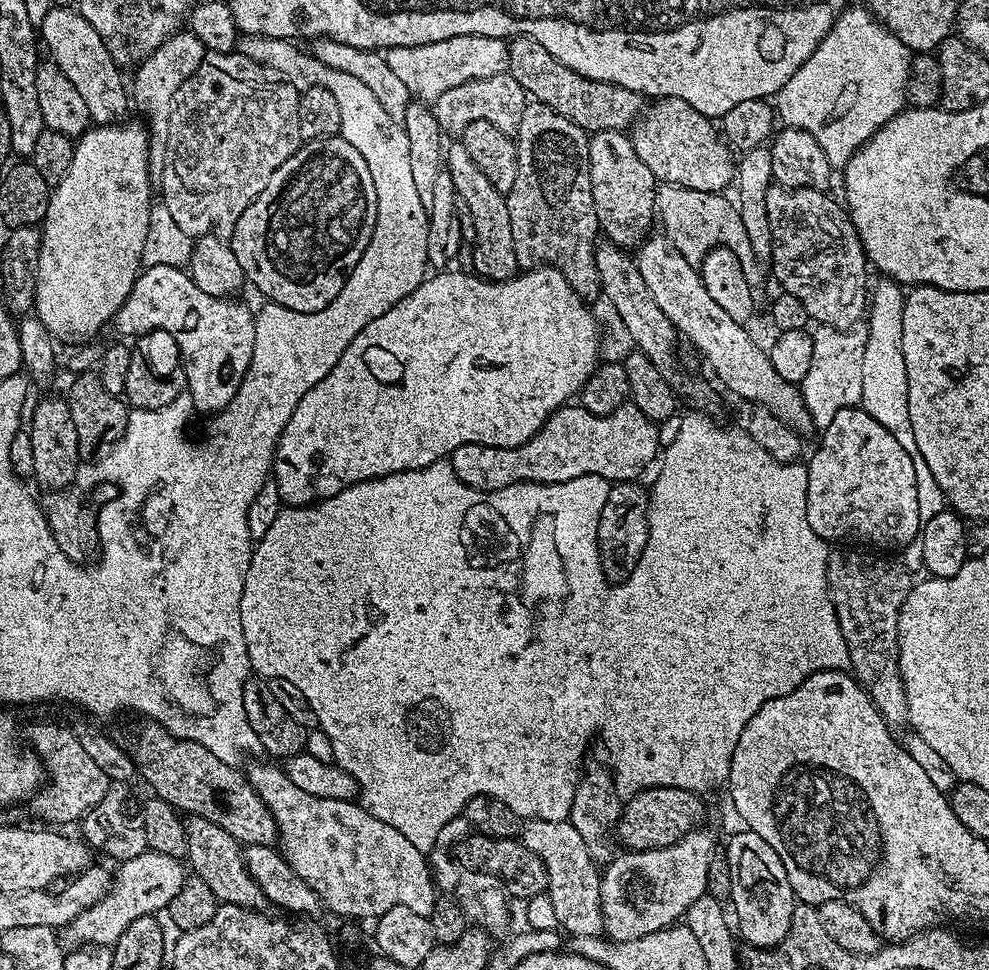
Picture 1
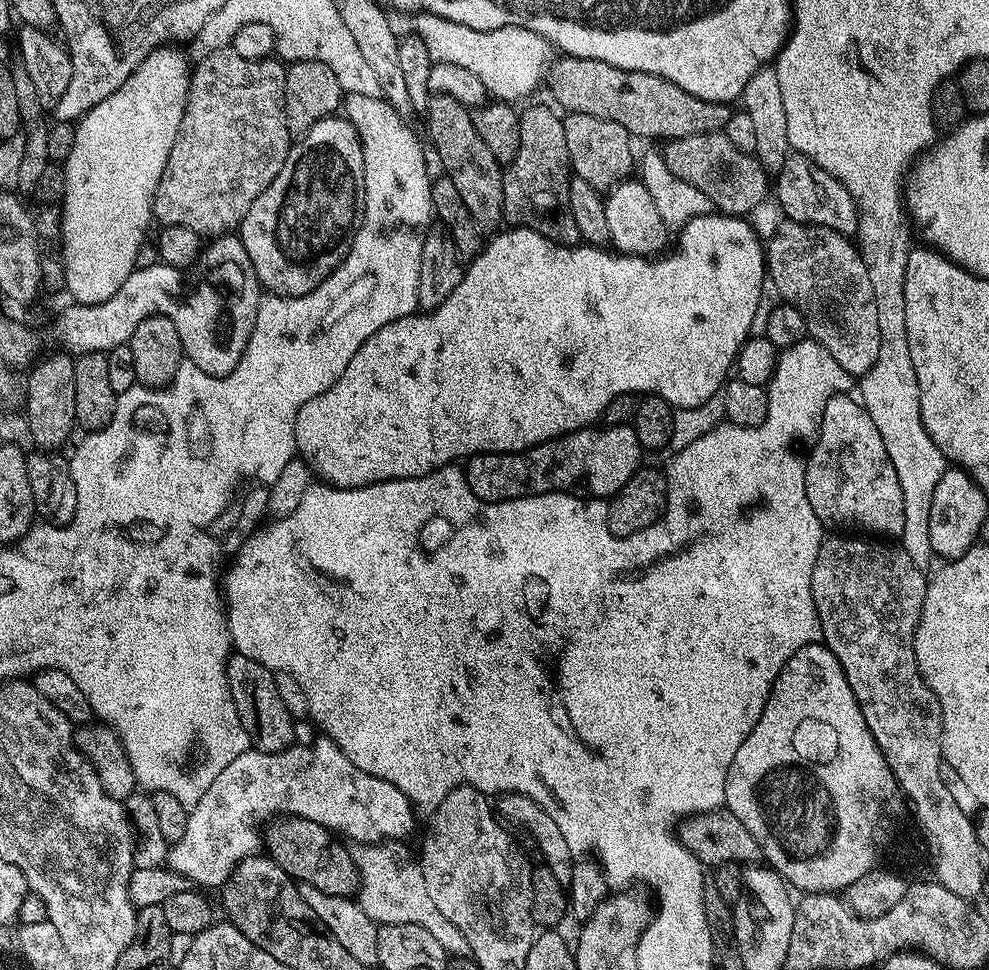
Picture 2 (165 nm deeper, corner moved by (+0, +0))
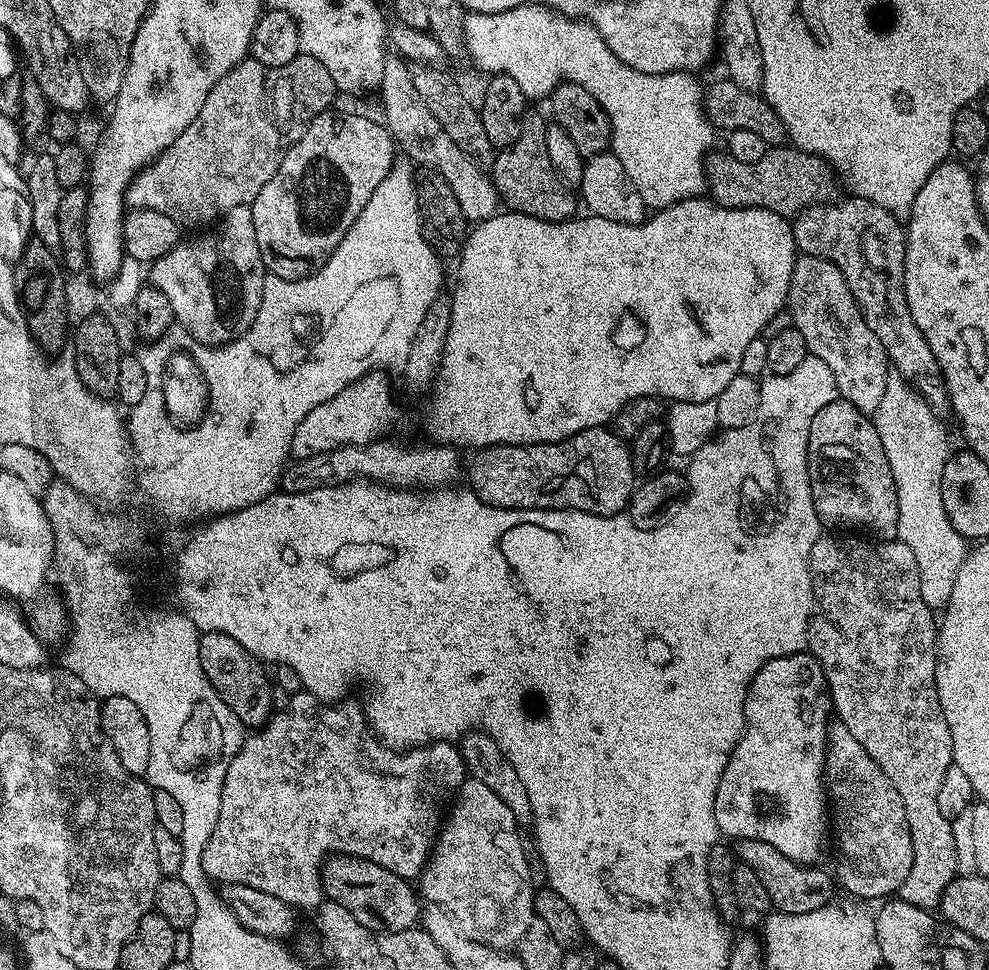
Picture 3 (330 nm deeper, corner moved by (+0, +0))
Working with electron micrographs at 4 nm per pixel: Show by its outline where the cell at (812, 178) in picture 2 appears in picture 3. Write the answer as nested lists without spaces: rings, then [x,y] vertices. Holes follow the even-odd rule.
[[[859,198],[837,199],[835,202],[817,202],[791,221],[797,249],[805,256],[821,256],[834,262],[846,278],[854,298],[860,304],[864,320],[878,334],[888,351],[891,367],[907,380],[924,400],[933,406],[948,404],[948,392],[938,362],[908,309],[903,287],[899,281],[904,275],[904,242],[906,228],[901,217],[882,210],[869,200]]]

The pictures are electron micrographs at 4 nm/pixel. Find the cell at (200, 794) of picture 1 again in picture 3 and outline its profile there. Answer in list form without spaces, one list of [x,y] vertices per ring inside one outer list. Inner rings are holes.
[[[333,854],[324,861],[320,881],[329,901],[347,908],[362,926],[374,933],[410,930],[421,923],[422,900],[417,889],[398,874],[386,870],[386,866],[378,866],[378,862],[370,862],[361,856]]]

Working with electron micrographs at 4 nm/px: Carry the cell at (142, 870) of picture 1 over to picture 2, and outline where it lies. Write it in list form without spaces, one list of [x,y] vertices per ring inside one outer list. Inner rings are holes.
[[[327,738],[319,739],[314,741],[313,744],[304,744],[301,748],[293,746],[285,750],[285,752],[257,752],[249,750],[242,753],[238,758],[234,758],[234,762],[230,762],[230,766],[226,766],[226,770],[222,770],[222,774],[218,774],[218,778],[214,778],[214,782],[210,782],[210,790],[206,790],[206,794],[202,794],[202,798],[198,798],[198,806],[194,806],[189,811],[186,832],[182,835],[180,841],[171,845],[168,849],[167,867],[173,868],[178,874],[185,876],[193,885],[201,886],[203,889],[223,889],[232,871],[247,856],[255,856],[261,851],[262,829],[265,825],[273,818],[283,818],[285,816],[297,816],[298,818],[306,818],[310,822],[318,822],[322,827],[331,830],[333,833],[339,834],[349,841],[352,839],[352,842],[356,844],[383,844],[385,842],[407,841],[409,839],[407,836],[415,830],[416,819],[418,819],[417,813],[414,811],[413,801],[409,800],[407,792],[398,790],[398,786],[394,786],[382,778],[374,778],[374,774],[366,774],[366,770],[358,770],[358,766],[354,766],[354,762],[350,762],[350,758],[346,758],[346,754],[342,754],[342,750],[338,745],[333,744]]]

